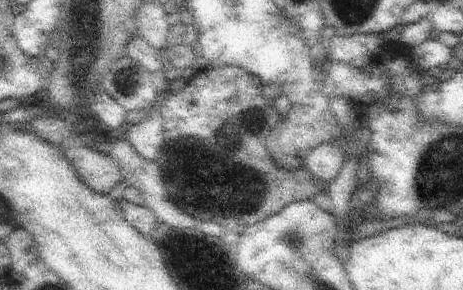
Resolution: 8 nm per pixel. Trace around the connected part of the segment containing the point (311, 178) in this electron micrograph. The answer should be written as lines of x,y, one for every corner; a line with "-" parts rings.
225,65
204,68
193,75
182,90
166,93
159,106
164,119
165,143
162,156
156,162
167,178
174,202
181,203
181,207
197,219
211,219
227,229
242,230
280,212
290,203
312,200
320,191
329,191
329,182
311,174
306,164
292,170
277,169
276,159
267,151
266,138
283,115
277,113
271,99
263,97
263,85
250,71

